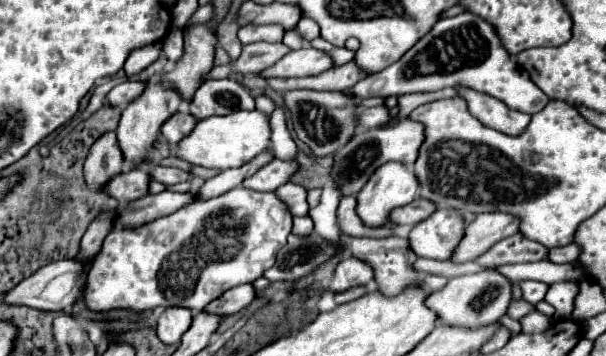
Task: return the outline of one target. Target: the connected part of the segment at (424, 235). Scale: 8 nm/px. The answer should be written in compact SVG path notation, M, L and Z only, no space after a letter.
M436 209L428 219L414 225L408 233L410 247L418 257L450 259L452 251L462 239L464 221L454 209Z

